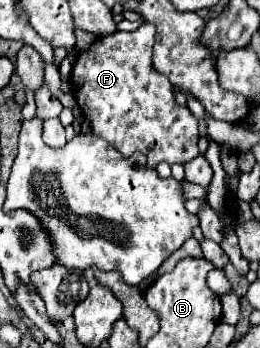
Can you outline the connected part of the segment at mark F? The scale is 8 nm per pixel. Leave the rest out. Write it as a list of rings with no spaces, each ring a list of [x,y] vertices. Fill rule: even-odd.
[[[141,23],[135,33],[115,31],[113,35],[97,37],[87,51],[77,53],[69,77],[71,91],[91,133],[111,143],[125,157],[141,151],[151,169],[161,161],[169,165],[187,163],[199,155],[197,119],[187,107],[177,105],[173,85],[155,71],[151,63],[153,39],[155,27],[151,23]]]

